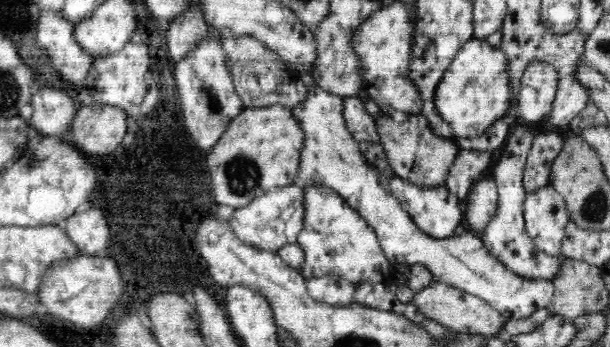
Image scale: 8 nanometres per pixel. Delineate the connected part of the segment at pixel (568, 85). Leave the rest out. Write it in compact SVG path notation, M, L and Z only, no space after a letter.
M575 72L561 74L551 112L541 128L546 130L550 126L567 126L570 120L586 107L589 100L590 94L580 81L575 79Z

